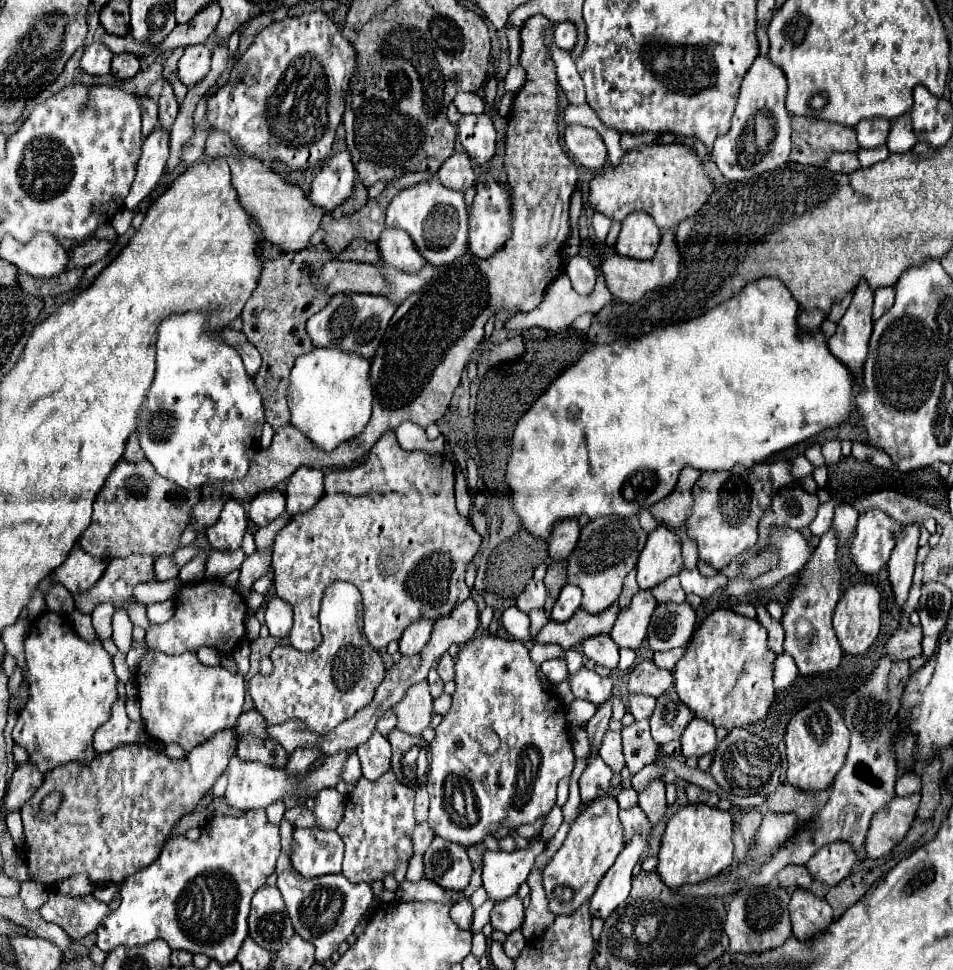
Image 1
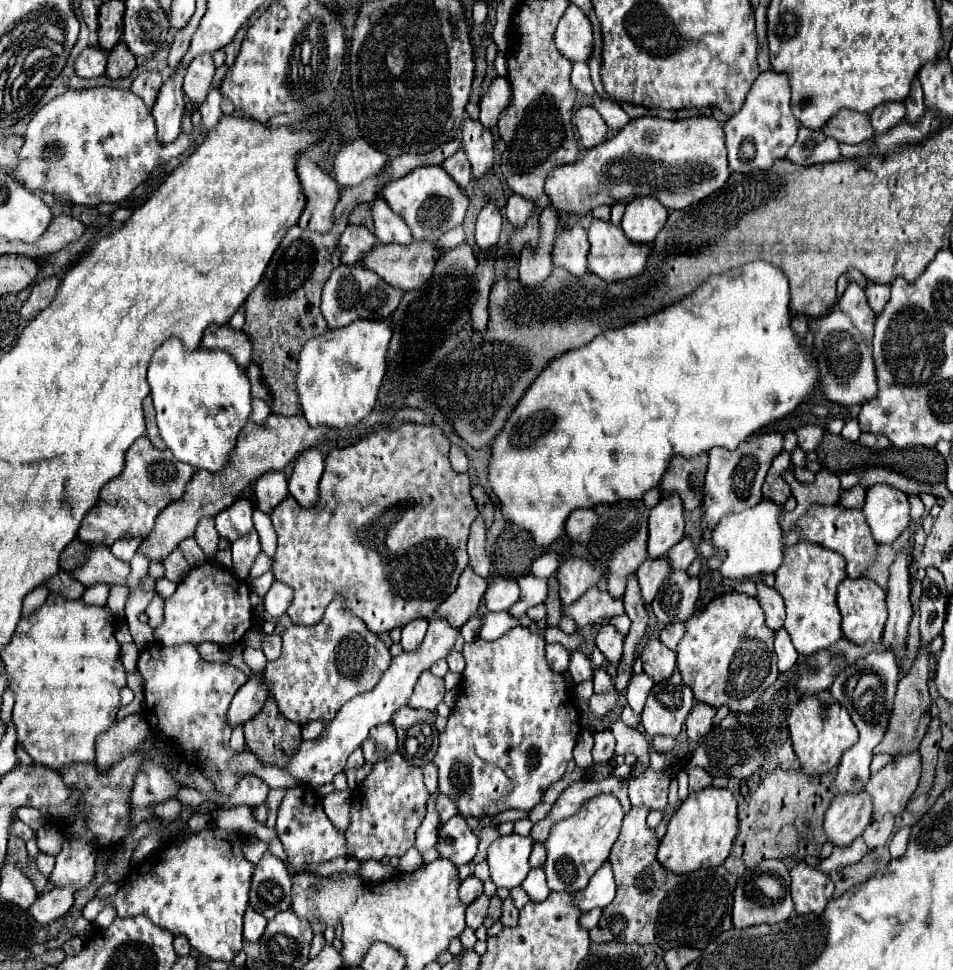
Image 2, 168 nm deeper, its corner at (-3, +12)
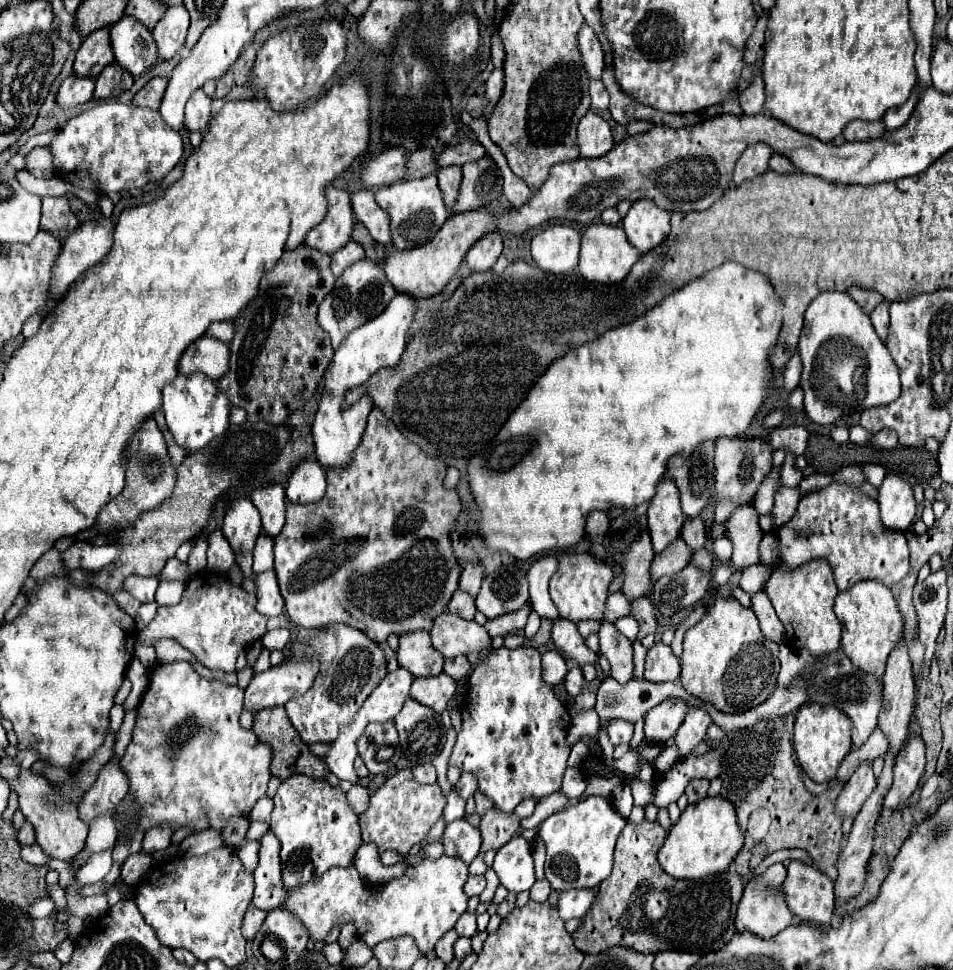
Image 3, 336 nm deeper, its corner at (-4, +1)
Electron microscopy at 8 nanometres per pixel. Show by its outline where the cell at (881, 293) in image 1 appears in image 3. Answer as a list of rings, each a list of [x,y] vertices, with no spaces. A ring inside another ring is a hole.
[[[881,303],[875,307],[875,311],[871,313],[871,321],[873,321],[873,327],[879,335],[881,341],[887,339],[887,329],[889,329],[889,303]]]

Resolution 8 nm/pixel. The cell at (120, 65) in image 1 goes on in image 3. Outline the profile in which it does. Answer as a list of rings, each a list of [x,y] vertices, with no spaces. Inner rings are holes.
[[[115,63],[107,65],[101,75],[95,81],[95,91],[93,97],[95,99],[109,99],[109,97],[117,97],[119,93],[131,89],[133,85],[133,77],[127,71],[121,71],[121,67],[117,67]]]

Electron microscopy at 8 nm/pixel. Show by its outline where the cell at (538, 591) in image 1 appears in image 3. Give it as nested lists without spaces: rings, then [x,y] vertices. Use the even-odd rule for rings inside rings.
[[[525,605],[523,609],[519,611],[513,611],[513,613],[505,613],[505,615],[499,615],[499,617],[493,617],[493,619],[487,619],[487,623],[483,625],[487,629],[487,633],[491,637],[495,635],[507,635],[511,631],[517,631],[517,629],[523,629],[525,627],[525,619],[529,615],[531,607]]]

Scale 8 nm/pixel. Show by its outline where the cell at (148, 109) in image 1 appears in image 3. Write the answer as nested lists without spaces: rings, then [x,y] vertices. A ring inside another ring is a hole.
[[[155,77],[151,79],[141,91],[135,93],[133,97],[133,105],[137,107],[149,107],[149,109],[159,109],[163,93],[167,89],[167,77]]]

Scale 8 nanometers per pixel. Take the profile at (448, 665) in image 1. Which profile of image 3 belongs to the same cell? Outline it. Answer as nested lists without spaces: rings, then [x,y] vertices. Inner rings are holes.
[[[459,655],[459,657],[455,657],[455,659],[445,659],[445,667],[443,667],[443,669],[445,669],[445,673],[451,675],[453,679],[461,681],[461,679],[465,679],[465,677],[469,675],[471,665],[469,665],[469,661],[467,661],[465,655]]]

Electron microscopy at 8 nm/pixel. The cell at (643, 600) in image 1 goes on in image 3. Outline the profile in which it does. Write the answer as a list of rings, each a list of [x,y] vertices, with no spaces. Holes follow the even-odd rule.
[[[675,539],[661,555],[655,555],[651,565],[651,575],[657,581],[663,575],[673,575],[681,571],[693,557],[693,551],[683,543],[683,539]]]

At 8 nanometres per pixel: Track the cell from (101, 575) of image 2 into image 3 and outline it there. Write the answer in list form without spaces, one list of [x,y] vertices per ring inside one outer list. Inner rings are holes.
[[[131,575],[125,579],[123,589],[129,591],[139,603],[151,603],[155,599],[159,579],[157,577],[141,577],[141,575]]]

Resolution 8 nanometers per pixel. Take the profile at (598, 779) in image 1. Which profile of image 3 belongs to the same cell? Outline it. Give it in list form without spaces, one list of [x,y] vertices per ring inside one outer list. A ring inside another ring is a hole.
[[[613,719],[613,721],[609,721],[607,731],[609,731],[609,737],[611,737],[613,745],[629,743],[631,735],[633,735],[633,723],[623,721],[623,719]]]

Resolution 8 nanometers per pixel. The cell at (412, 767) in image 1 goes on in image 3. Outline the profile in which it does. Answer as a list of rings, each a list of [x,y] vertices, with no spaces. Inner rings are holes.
[[[413,697],[405,701],[403,709],[395,717],[395,727],[405,757],[415,765],[431,763],[445,745],[447,729],[441,721],[441,713],[435,713]]]

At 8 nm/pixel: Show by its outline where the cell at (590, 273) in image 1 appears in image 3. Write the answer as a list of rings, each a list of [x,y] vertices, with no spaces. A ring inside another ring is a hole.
[[[569,225],[547,227],[545,231],[533,237],[531,255],[533,261],[543,271],[565,275],[577,269],[579,243],[581,243],[579,231]]]

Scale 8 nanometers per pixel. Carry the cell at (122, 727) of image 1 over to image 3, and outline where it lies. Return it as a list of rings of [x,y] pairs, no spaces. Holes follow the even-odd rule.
[[[109,761],[103,765],[97,783],[85,793],[79,803],[79,817],[89,825],[95,817],[103,813],[113,813],[117,805],[125,799],[129,791],[129,783],[125,779],[125,771],[121,771],[119,761]]]

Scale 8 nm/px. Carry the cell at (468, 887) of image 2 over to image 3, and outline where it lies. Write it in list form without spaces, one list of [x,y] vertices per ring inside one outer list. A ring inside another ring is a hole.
[[[471,875],[465,883],[465,893],[471,897],[471,895],[479,895],[483,889],[485,889],[485,877],[479,877],[479,875]]]

